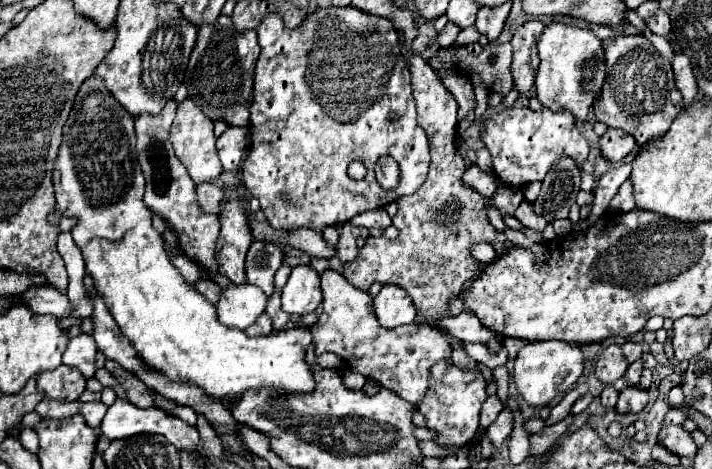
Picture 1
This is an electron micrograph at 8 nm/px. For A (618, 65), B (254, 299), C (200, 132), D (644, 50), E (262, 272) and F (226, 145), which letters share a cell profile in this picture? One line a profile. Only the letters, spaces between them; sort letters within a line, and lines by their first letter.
A D
B
C
E
F

